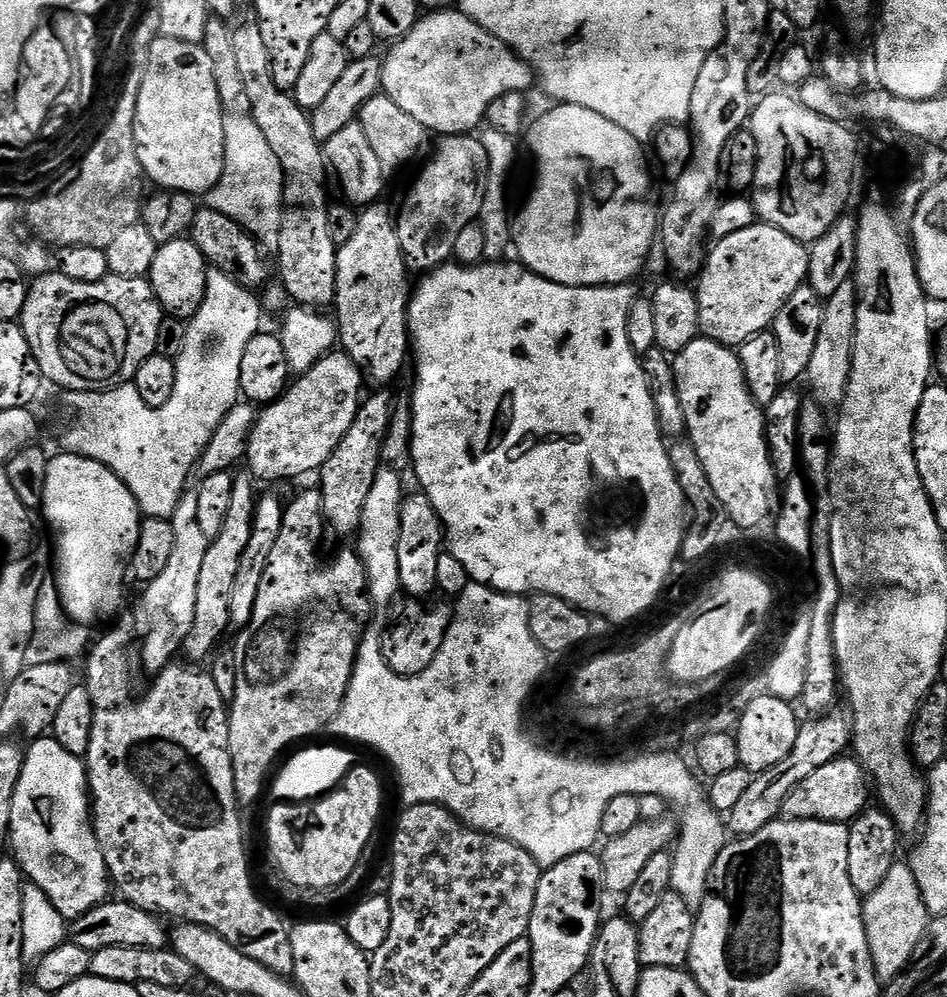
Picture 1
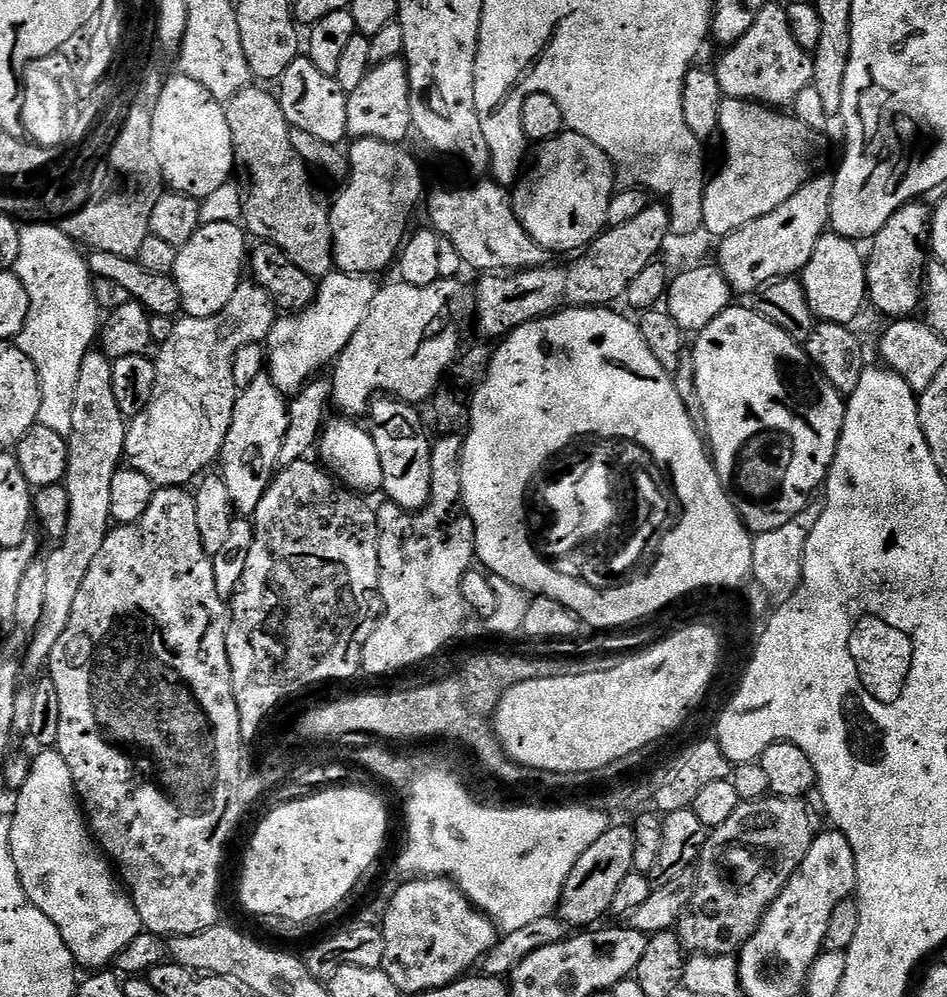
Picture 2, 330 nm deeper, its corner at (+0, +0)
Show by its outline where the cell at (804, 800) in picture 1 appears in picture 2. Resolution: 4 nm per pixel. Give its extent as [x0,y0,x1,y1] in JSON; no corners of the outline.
[678,794,818,953]

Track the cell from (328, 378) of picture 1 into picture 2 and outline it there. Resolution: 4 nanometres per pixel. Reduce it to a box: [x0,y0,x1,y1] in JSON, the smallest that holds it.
[330,279,470,418]

